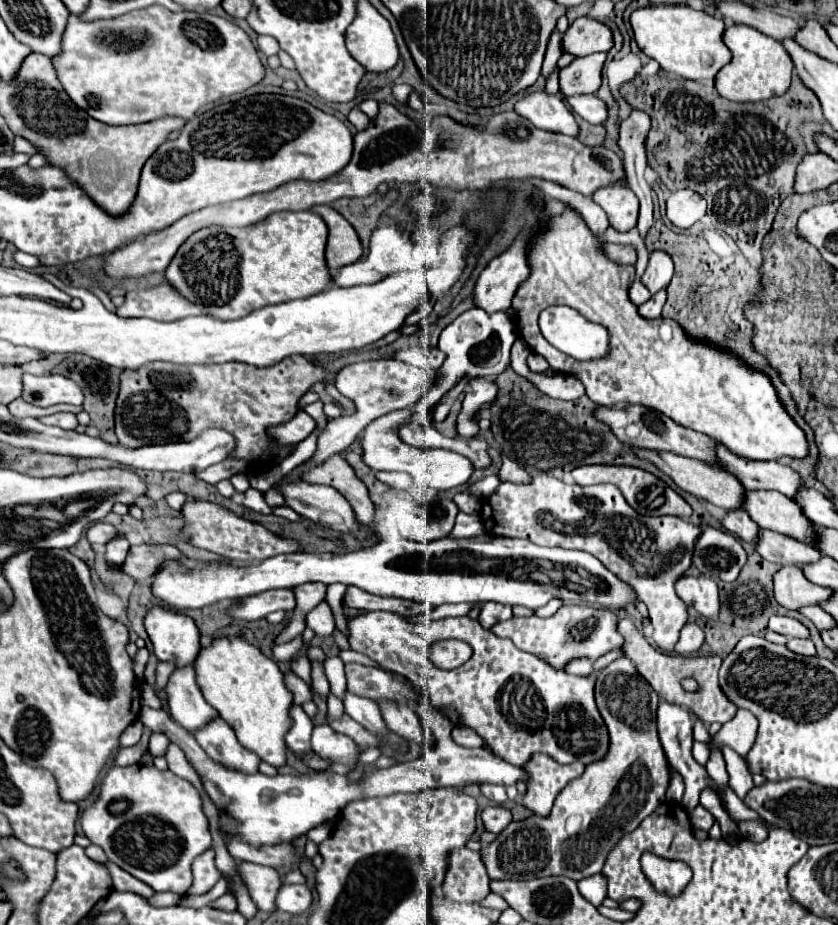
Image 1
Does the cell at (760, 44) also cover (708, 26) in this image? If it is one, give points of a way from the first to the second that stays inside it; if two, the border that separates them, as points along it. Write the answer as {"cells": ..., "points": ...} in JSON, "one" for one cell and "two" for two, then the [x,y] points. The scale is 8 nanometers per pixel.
{"cells":"two","points":[[714,81],[718,71],[724,65],[729,65],[730,61],[732,61],[732,52],[726,47],[723,40],[727,25]]}

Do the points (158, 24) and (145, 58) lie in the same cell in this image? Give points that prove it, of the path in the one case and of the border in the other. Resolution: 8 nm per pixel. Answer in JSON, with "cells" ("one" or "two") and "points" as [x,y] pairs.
{"cells":"one","points":[[156,43]]}

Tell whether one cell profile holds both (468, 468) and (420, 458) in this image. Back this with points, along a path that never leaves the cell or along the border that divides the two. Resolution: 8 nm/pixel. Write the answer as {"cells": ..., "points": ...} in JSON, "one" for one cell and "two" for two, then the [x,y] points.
{"cells":"one","points":[[444,461]]}

